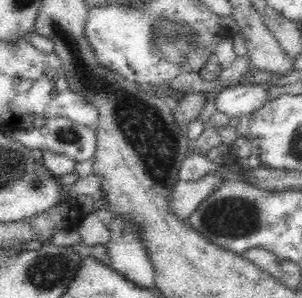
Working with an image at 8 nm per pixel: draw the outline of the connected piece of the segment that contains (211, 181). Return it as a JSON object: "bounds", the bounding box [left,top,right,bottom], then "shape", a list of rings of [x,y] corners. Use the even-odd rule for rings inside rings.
{"bounds":[169,172,220,220],"shape":[[[210,172],[197,182],[179,181],[169,201],[173,214],[181,220],[189,220],[192,212],[200,206],[206,196],[212,194],[214,188],[220,186],[220,179]]]}

